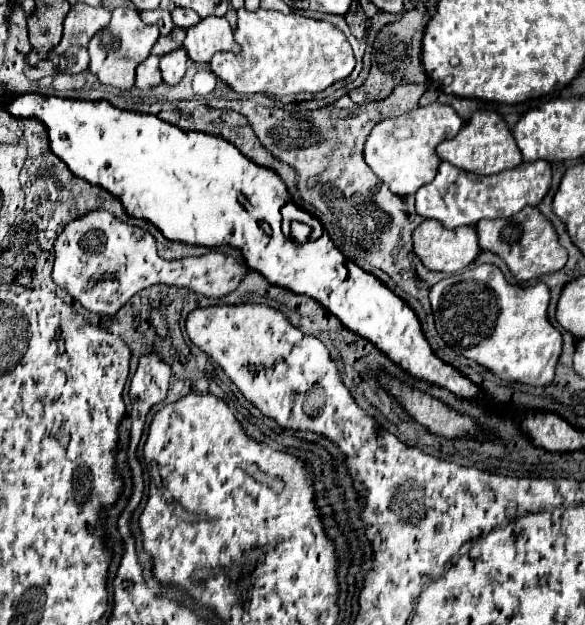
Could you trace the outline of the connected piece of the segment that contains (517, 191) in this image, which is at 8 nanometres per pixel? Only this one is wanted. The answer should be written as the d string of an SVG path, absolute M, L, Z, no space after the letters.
M547 161L521 163L497 175L473 175L451 163L441 163L433 181L417 191L417 213L423 219L437 219L447 229L475 225L481 219L511 217L527 205L539 205L551 185L551 165Z

